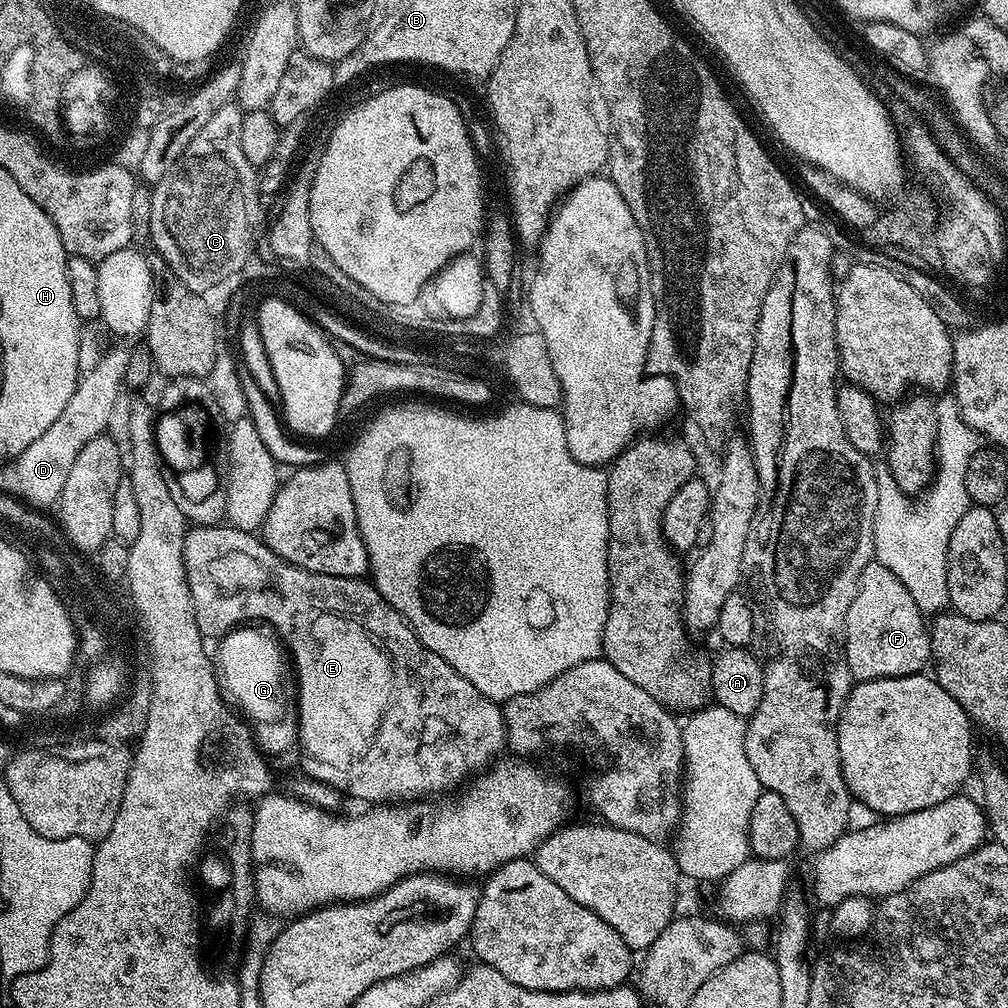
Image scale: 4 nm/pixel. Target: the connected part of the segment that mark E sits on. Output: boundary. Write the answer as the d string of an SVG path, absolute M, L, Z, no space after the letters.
M192 526L184 533L184 568L188 571L188 589L190 590L190 598L192 599L192 612L196 616L198 622L198 630L201 637L219 638L225 636L226 633L232 631L233 628L243 625L245 622L260 622L256 620L265 620L268 624L273 624L275 635L286 645L287 651L290 653L291 659L294 661L294 671L298 677L298 711L300 713L300 738L299 747L304 748L306 755L312 759L312 764L316 769L310 772L311 779L320 780L323 784L331 784L337 792L345 797L353 796L356 800L368 800L369 805L379 806L385 802L412 802L415 796L424 796L427 792L448 792L455 784L460 784L467 778L471 772L479 773L481 770L487 769L501 755L500 751L505 751L508 731L504 729L504 713L501 705L495 700L486 698L486 694L482 694L474 686L470 686L470 682L466 682L466 678L462 678L462 674L458 674L458 670L454 670L454 666L450 666L446 662L442 662L442 658L438 658L438 654L434 654L434 650L430 650L421 640L416 637L414 630L409 626L402 617L389 606L382 594L378 594L376 585L364 578L342 578L341 576L331 576L330 574L322 574L321 572L307 572L304 568L299 568L293 564L286 563L282 558L278 558L278 554L274 554L266 545L259 535L243 532L231 526Z

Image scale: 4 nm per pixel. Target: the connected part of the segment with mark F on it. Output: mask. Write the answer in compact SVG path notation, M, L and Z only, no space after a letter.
M868 564L860 578L860 589L850 602L844 623L844 657L856 682L915 676L929 667L932 638L925 613L914 606L914 598L910 598L910 590L902 586L898 574L886 570L886 566Z

